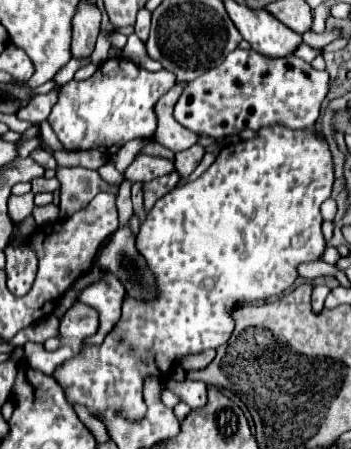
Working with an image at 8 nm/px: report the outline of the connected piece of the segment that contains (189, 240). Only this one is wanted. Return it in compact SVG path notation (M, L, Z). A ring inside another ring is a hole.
M283 126L277 128L263 128L259 130L259 134L253 140L243 140L237 146L227 144L221 150L221 160L217 156L217 160L195 180L189 182L185 186L179 186L175 190L171 190L169 194L165 194L163 198L159 198L155 202L155 206L147 212L145 222L141 224L141 230L137 234L137 250L139 254L147 260L147 268L151 270L151 274L155 276L155 288L157 294L153 300L135 300L133 296L125 296L123 304L121 304L121 318L119 322L113 326L113 330L105 336L103 344L91 344L91 346L81 346L79 352L73 354L73 358L65 360L61 366L55 368L53 378L59 382L59 386L65 392L65 398L69 404L81 404L87 406L87 410L93 416L105 418L105 416L121 416L129 422L139 422L145 418L145 402L143 402L143 384L145 378L155 376L159 382L167 382L173 374L173 364L177 362L177 358L187 356L187 354L201 354L209 348L219 348L221 344L225 344L235 328L235 318L233 312L241 302L251 302L251 300L267 300L271 296L281 296L285 290L289 290L293 286L293 282L299 278L297 266L303 262L315 262L321 258L323 250L325 250L325 236L321 232L321 214L319 208L321 204L329 198L331 194L331 186L333 186L333 160L331 160L331 150L327 146L327 142L319 140L313 128L307 130L289 130Z

